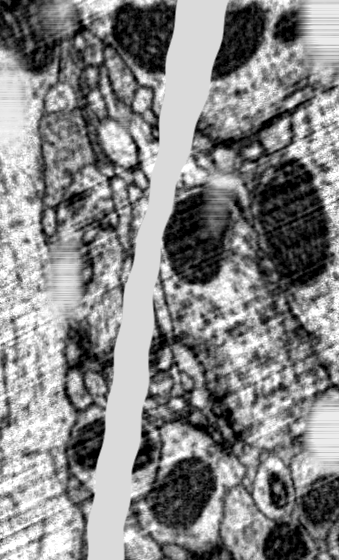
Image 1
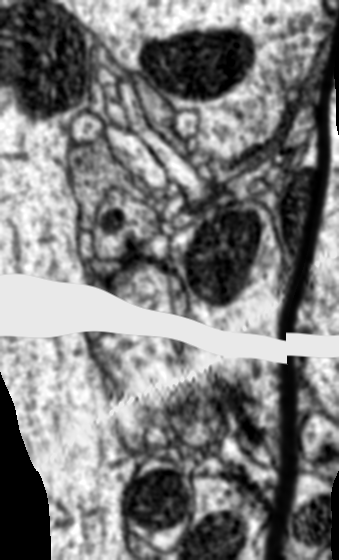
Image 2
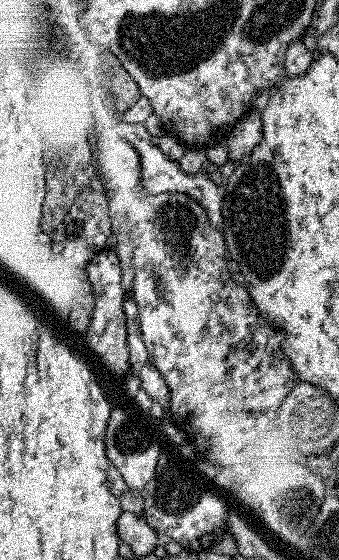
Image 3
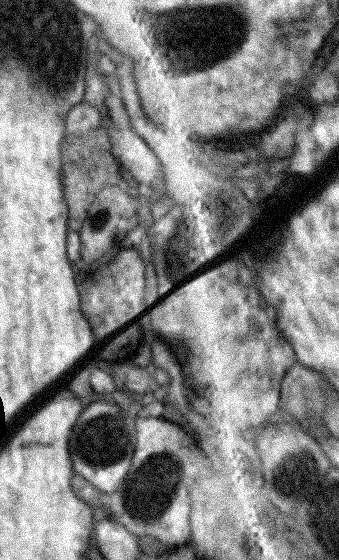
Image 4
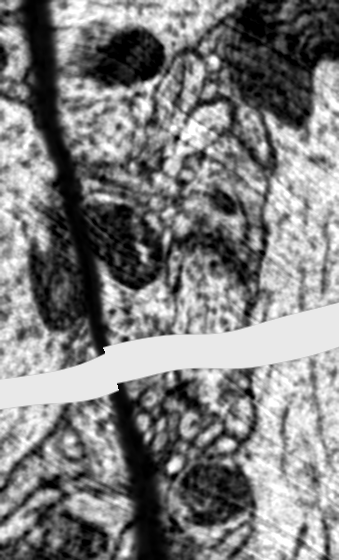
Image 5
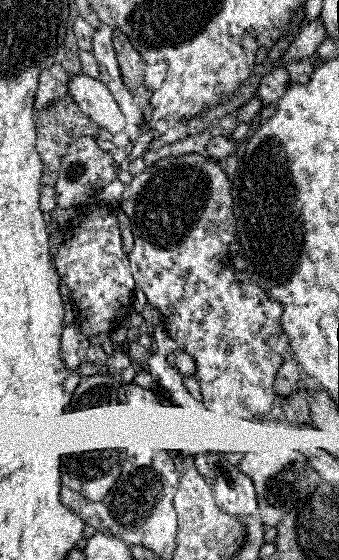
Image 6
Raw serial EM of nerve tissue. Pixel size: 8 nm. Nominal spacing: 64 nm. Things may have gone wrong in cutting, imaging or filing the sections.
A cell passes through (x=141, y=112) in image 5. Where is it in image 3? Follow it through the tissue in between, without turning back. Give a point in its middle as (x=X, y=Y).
(x=137, y=114)

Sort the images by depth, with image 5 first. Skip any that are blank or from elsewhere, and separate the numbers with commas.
5, 6, 2, 4, 1, 3

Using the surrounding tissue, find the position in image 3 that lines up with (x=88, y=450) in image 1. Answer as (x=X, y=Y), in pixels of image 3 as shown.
(x=125, y=440)

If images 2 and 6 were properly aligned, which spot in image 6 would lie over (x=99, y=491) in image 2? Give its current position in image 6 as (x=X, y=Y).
(x=38, y=410)

